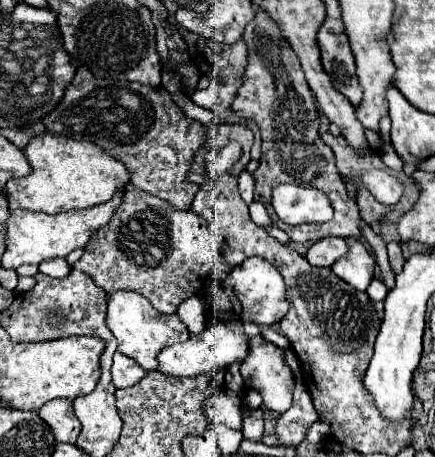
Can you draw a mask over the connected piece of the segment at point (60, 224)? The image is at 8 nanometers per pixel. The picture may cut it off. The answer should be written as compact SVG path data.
M117 192L115 198L111 202L105 202L101 206L93 206L87 210L69 210L69 212L61 212L61 214L45 214L45 212L29 212L29 210L11 210L9 218L5 220L7 226L7 248L5 254L1 258L1 268L17 268L21 264L41 264L45 260L53 260L53 258L65 258L69 252L73 252L75 248L83 248L91 234L99 228L105 226L105 222L111 220L111 214L115 212L115 208L123 202L123 194Z

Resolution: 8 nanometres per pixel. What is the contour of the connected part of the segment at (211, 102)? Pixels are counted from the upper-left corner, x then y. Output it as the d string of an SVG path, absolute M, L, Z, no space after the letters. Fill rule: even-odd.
M211 88L196 90L191 94L190 99L198 106L211 109L217 103L218 93L216 90Z

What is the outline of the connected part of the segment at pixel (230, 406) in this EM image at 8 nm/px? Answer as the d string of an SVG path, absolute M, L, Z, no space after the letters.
M225 390L221 394L213 394L207 402L205 402L205 412L209 422L223 422L229 428L241 430L243 420L241 420L241 410L237 410L237 394L231 390Z

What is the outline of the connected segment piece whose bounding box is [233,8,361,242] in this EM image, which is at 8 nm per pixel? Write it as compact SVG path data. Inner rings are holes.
M255 8L255 18L249 22L243 34L247 48L249 48L249 64L245 70L245 82L239 88L239 94L233 102L233 110L247 120L255 120L261 128L263 148L261 148L261 164L255 178L255 200L261 202L269 218L275 226L279 226L287 236L295 242L315 242L327 236L361 236L361 216L357 210L357 204L349 200L345 194L345 186L341 182L341 176L335 168L333 150L321 142L319 136L319 114L317 106L311 94L311 88L305 80L305 74L301 70L299 58L281 36L277 24L261 10ZM281 182L293 182L293 184L319 184L319 190L323 190L335 210L333 220L323 224L299 224L299 226L287 226L279 220L271 206L271 190Z

